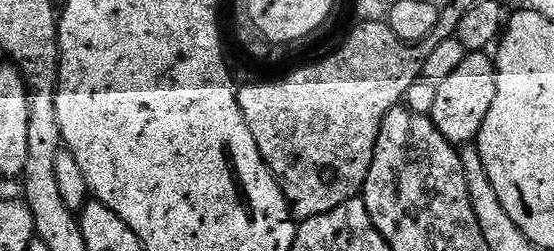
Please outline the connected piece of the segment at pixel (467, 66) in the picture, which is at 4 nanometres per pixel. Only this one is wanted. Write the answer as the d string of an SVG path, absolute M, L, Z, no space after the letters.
M489 51L467 52L464 62L460 62L456 71L438 81L436 103L432 105L429 117L436 130L440 130L450 144L461 146L477 141L484 118L488 118L488 110L492 110L492 102L496 99L497 81L498 66Z

